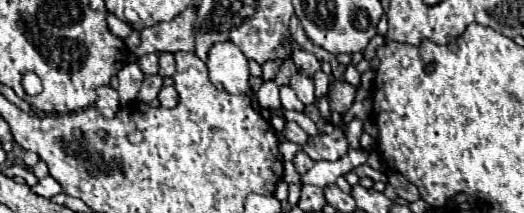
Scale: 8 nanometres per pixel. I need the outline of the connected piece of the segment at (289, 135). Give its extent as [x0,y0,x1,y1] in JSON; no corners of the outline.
[283,122,307,146]

